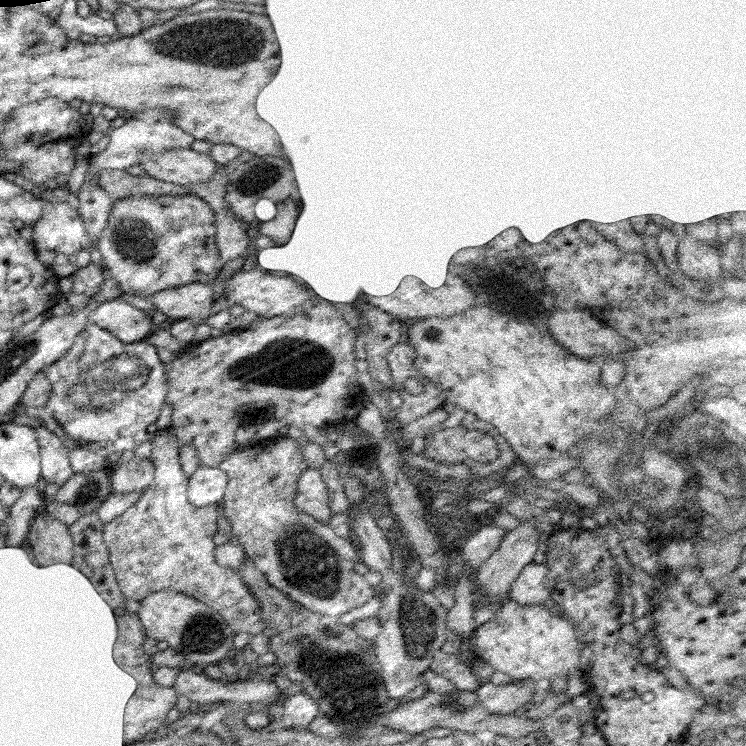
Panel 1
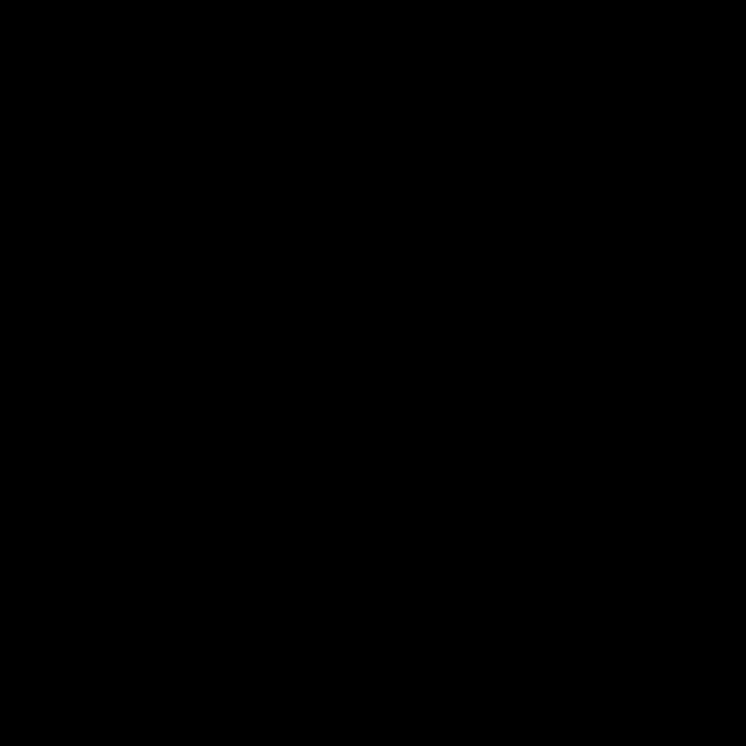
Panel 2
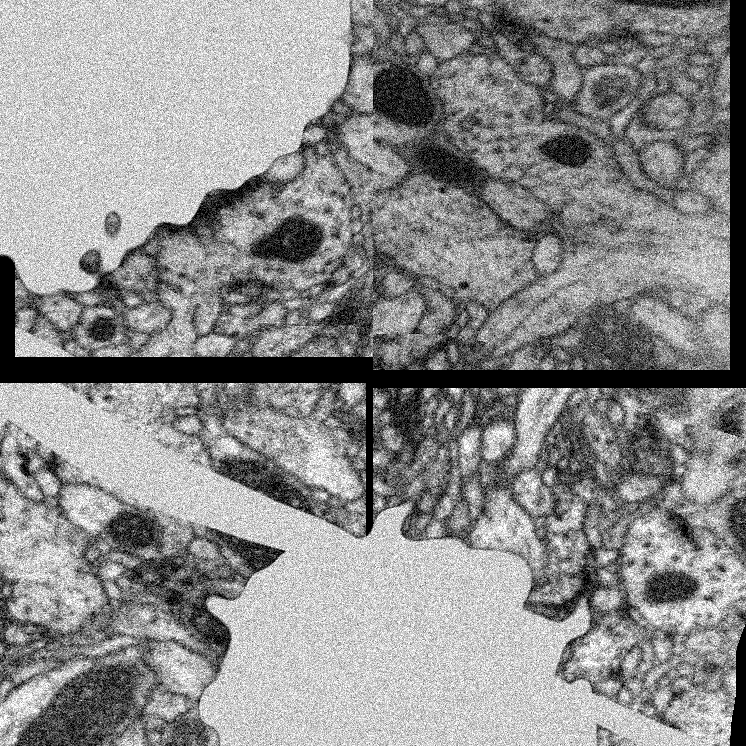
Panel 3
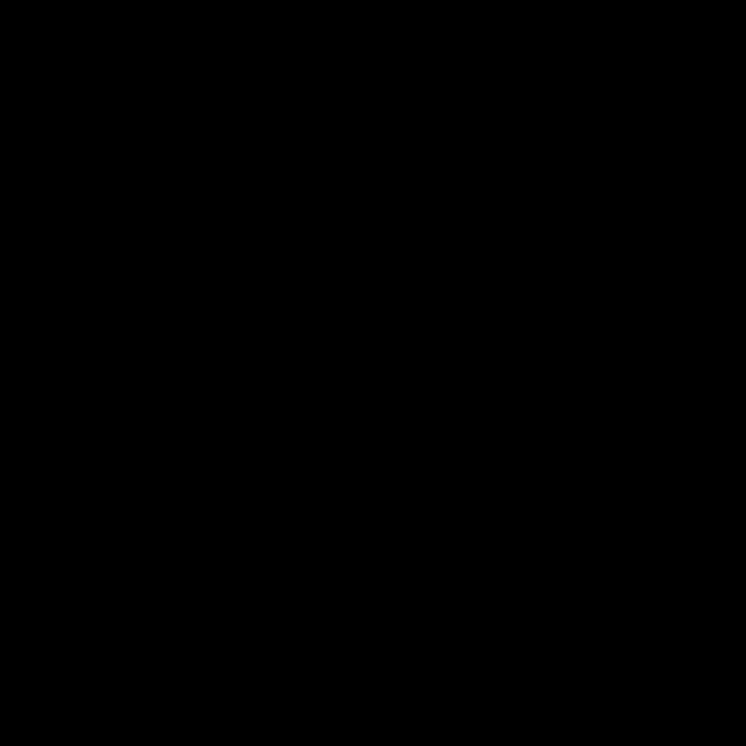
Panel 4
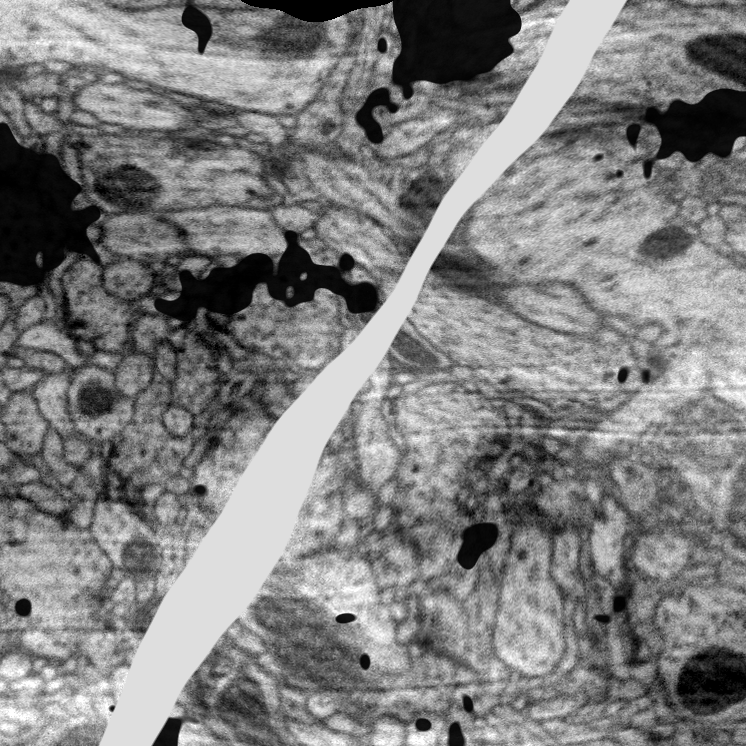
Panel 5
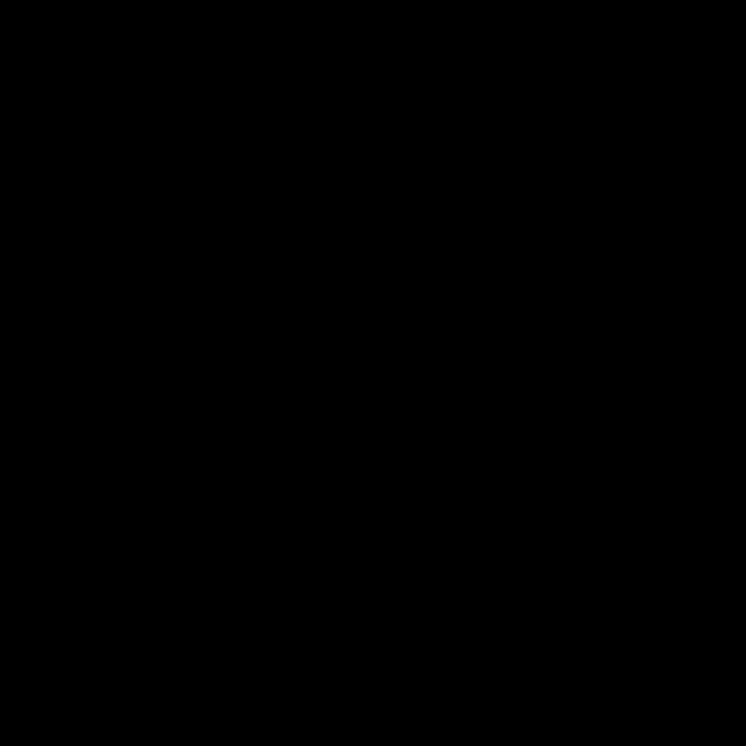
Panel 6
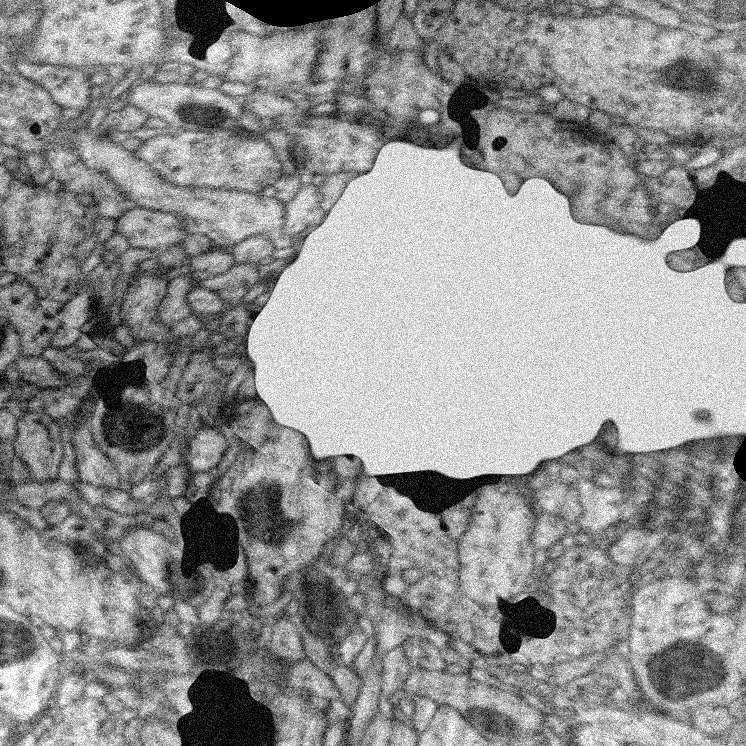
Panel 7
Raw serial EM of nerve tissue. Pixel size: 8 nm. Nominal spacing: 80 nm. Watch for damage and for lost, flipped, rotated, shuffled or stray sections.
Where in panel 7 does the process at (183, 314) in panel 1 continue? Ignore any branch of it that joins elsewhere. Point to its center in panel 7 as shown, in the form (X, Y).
(154, 231)

